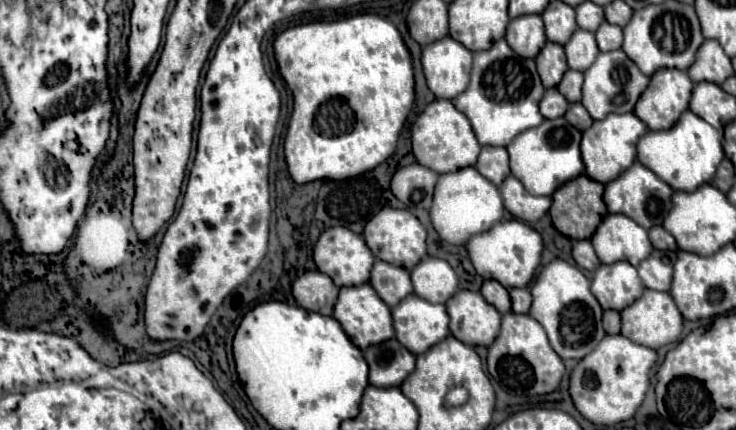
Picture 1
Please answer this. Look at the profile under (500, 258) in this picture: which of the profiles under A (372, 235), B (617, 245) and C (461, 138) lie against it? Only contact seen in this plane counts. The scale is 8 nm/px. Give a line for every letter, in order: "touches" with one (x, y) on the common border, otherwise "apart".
A: apart
B: apart
C: apart

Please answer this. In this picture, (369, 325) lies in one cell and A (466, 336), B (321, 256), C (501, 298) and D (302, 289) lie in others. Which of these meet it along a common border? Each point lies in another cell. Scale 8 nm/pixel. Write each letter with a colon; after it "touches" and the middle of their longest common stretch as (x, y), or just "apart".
A: apart
B: touches (354, 285)
C: apart
D: touches (335, 302)

